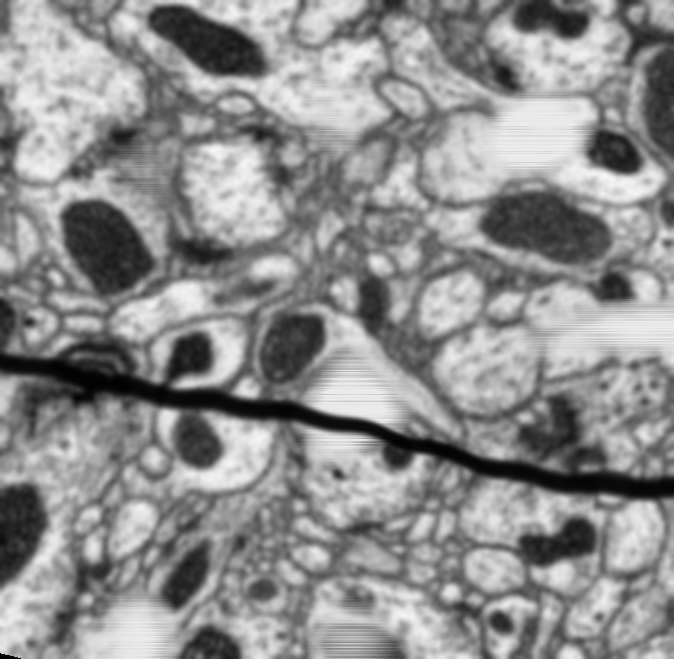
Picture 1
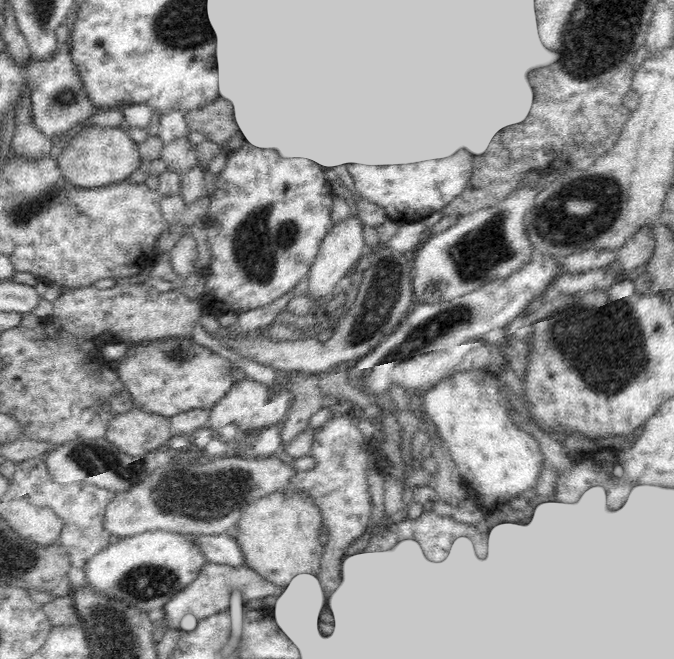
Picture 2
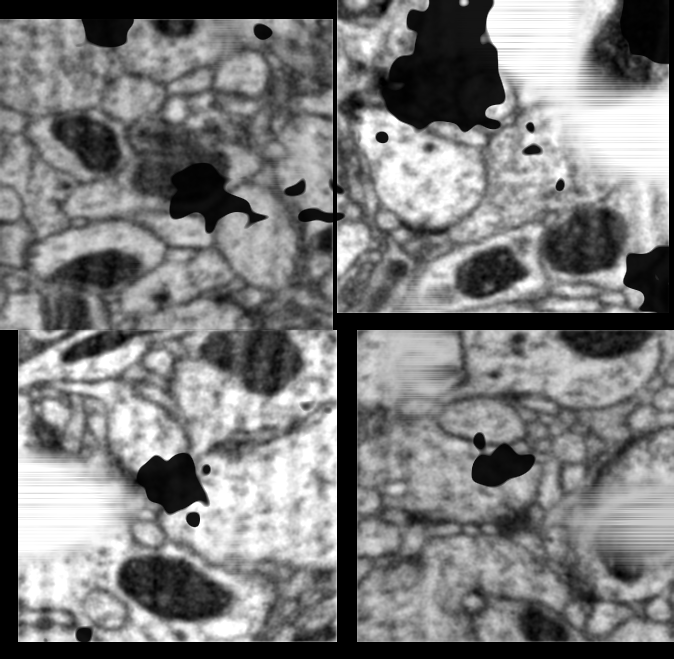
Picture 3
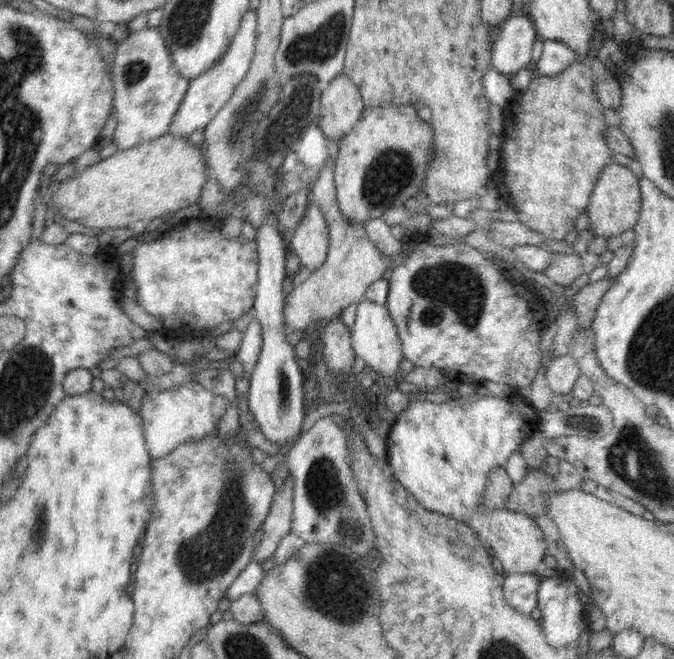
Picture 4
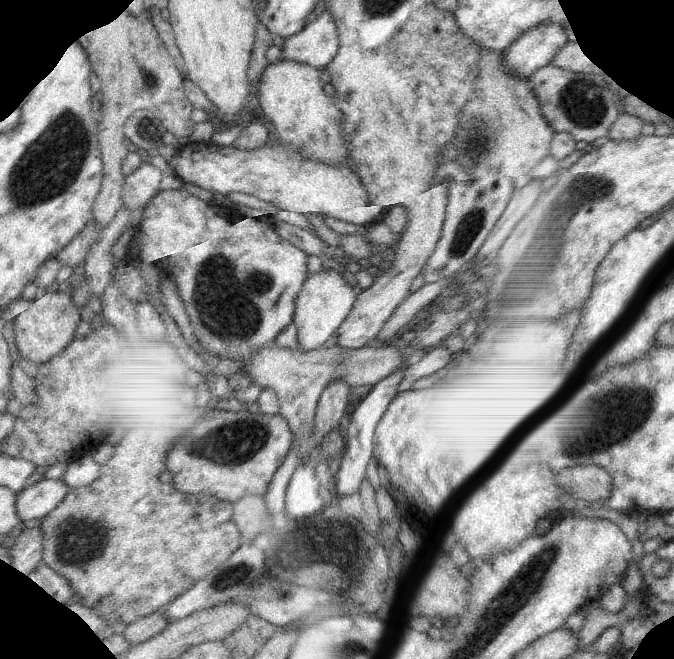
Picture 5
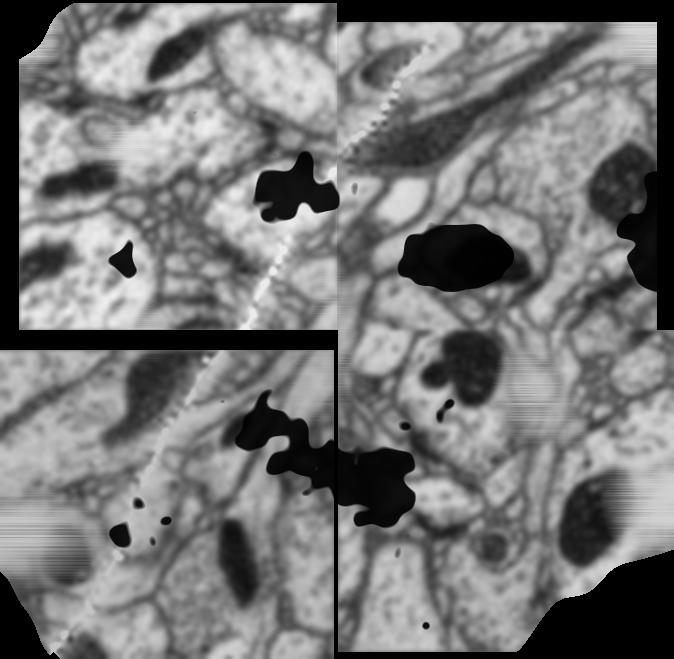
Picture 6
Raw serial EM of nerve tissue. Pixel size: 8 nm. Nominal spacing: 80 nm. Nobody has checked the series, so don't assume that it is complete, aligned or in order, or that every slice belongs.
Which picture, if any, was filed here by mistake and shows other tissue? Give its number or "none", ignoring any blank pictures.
none

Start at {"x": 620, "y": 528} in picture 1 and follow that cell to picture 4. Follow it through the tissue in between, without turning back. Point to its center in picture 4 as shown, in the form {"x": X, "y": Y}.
{"x": 561, "y": 13}

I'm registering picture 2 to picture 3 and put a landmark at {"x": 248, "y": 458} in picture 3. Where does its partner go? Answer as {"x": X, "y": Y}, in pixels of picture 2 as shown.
{"x": 598, "y": 464}

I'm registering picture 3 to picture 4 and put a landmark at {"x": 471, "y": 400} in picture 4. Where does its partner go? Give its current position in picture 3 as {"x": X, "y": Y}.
{"x": 358, "y": 152}

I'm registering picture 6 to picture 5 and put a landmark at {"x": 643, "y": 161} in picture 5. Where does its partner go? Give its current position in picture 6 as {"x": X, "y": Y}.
{"x": 44, "y": 468}

